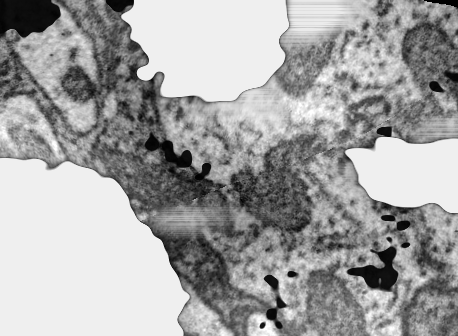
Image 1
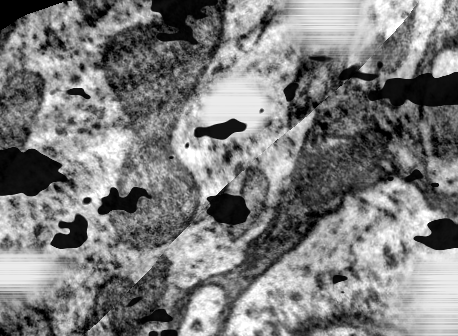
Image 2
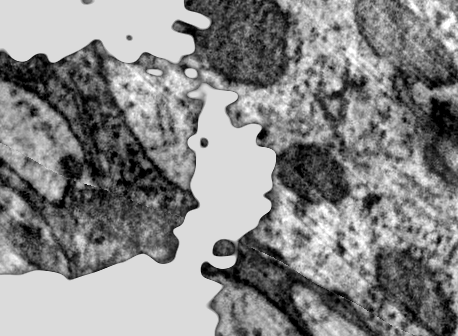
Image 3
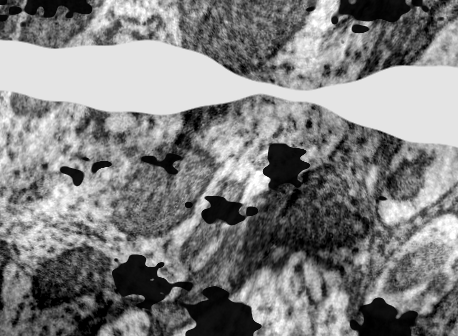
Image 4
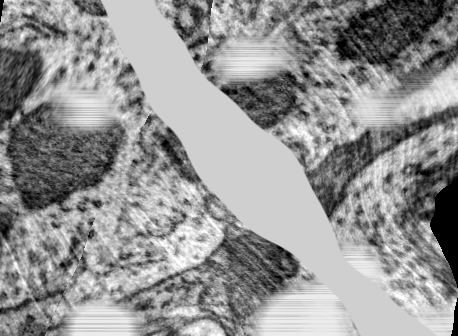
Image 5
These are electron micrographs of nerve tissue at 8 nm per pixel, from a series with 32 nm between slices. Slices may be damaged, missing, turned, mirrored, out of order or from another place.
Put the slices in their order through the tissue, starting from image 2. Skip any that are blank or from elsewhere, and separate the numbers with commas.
2, 4, 1, 5, 3

